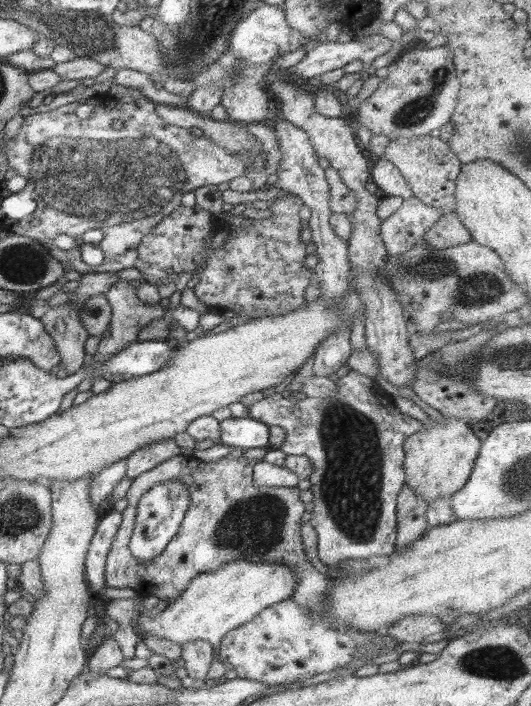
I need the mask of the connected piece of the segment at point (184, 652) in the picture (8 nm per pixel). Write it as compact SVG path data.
M193 640L181 646L182 664L185 664L188 676L196 680L207 680L207 674L211 667L211 662L217 657L216 648L205 640Z

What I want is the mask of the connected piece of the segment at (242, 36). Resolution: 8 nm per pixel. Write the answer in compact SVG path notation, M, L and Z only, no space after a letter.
M262 3L235 24L228 39L227 53L232 54L234 58L241 58L248 66L260 65L277 58L277 55L294 52L306 44L310 44L310 39L287 25L282 6Z

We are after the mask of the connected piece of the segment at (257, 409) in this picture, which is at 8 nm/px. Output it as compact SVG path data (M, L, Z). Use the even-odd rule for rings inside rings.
M350 371L347 376L344 376L344 378L338 378L336 386L336 395L332 396L330 399L314 399L308 397L304 398L304 400L292 403L290 400L283 398L282 394L275 392L274 395L263 398L260 402L256 402L255 404L252 404L252 406L248 407L248 414L250 418L263 422L269 427L274 424L274 426L281 426L284 430L286 430L287 435L285 441L280 447L282 452L285 452L287 455L292 454L292 456L302 456L302 454L304 454L304 456L308 456L314 467L314 472L312 472L309 479L310 483L312 483L309 490L312 491L314 496L312 500L314 503L314 509L311 512L309 524L312 524L314 530L317 532L318 556L327 566L333 565L339 560L358 560L361 558L372 558L372 556L388 557L395 552L395 542L397 537L397 498L399 492L406 483L406 473L404 473L403 467L403 462L405 461L405 452L403 447L404 441L408 436L416 434L417 430L422 430L425 427L423 422L398 412L398 410L394 408L394 402L388 398L389 393L386 393L382 388L376 385L376 382L372 381L372 379L356 371Z

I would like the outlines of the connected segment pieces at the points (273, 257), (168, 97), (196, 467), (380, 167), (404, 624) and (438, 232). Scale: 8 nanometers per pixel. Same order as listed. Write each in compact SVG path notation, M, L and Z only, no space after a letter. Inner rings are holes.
M288 193L273 200L269 218L254 219L251 224L231 231L222 246L210 250L208 234L214 228L214 234L222 228L228 227L225 220L218 220L197 204L194 207L180 205L174 212L167 214L152 230L144 235L137 246L138 260L135 262L136 270L141 272L144 280L157 284L168 274L190 272L198 278L194 286L194 294L204 304L219 308L220 311L232 310L238 317L248 316L250 319L265 316L283 315L302 307L305 303L306 288L310 286L313 278L313 269L304 265L306 260L306 244L300 238L303 221L298 215L303 200L296 195Z
M122 68L116 72L111 82L106 82L104 89L110 87L111 84L120 84L125 87L138 89L144 97L154 101L155 103L174 106L177 108L187 108L187 100L181 96L168 92L164 88L157 89L154 86L154 79L144 72L138 70L130 70L130 68Z
M242 455L224 457L220 461L203 462L194 456L174 456L156 468L132 481L126 493L127 507L122 512L122 523L107 554L105 579L110 588L132 588L140 598L157 596L168 602L175 601L193 578L199 574L218 570L228 562L279 562L293 566L297 576L291 598L308 611L325 604L331 580L329 574L320 573L304 552L300 537L300 520L306 512L300 501L298 487L256 486L252 472L262 460ZM178 480L186 485L190 504L174 538L160 555L141 561L129 549L135 527L136 507L143 494L166 481Z
M385 158L373 161L370 181L376 184L381 195L399 196L403 200L413 197L411 186L393 162Z
M410 615L392 622L385 634L400 642L419 642L422 644L428 636L443 632L446 624L434 615Z
M446 212L430 230L424 233L422 243L432 249L445 249L468 244L472 241L470 231L462 224L456 212Z

